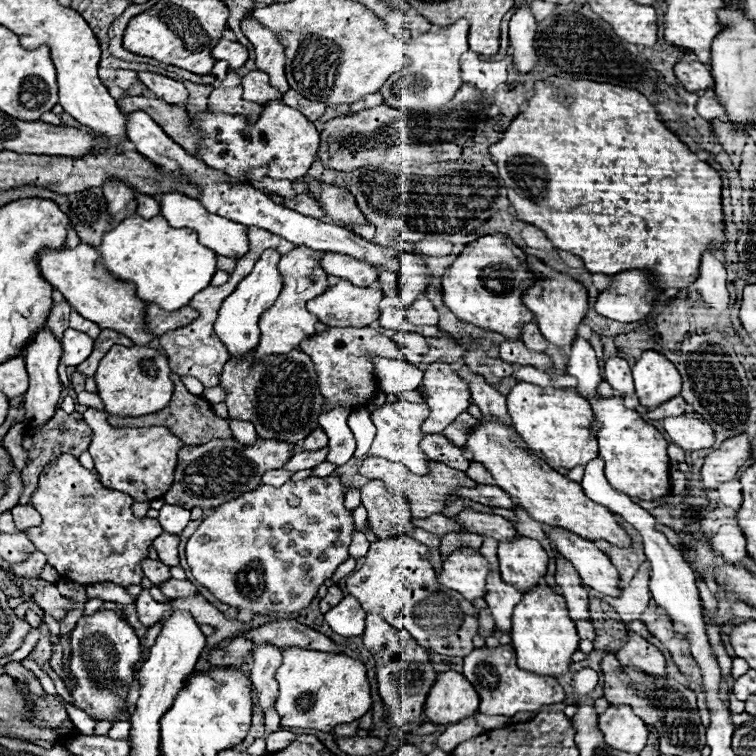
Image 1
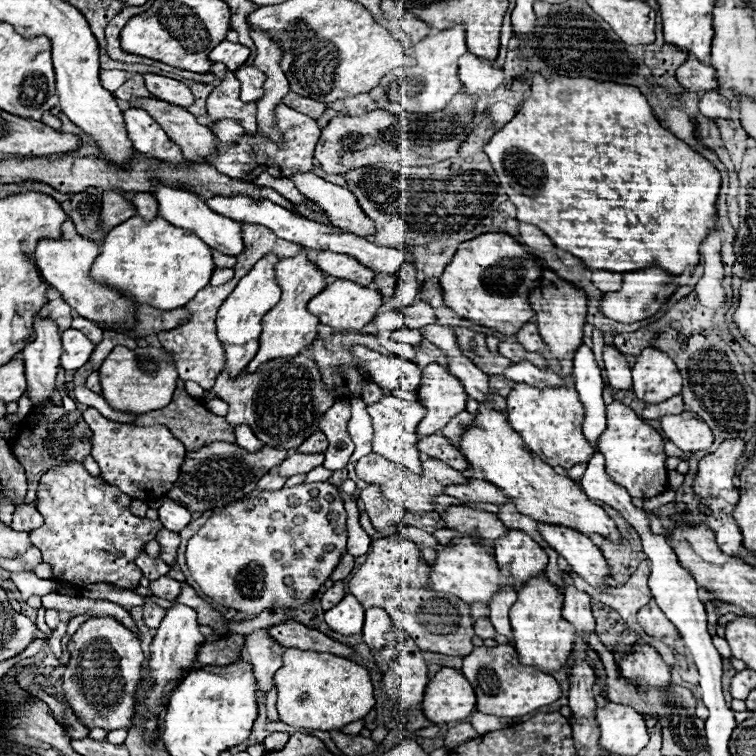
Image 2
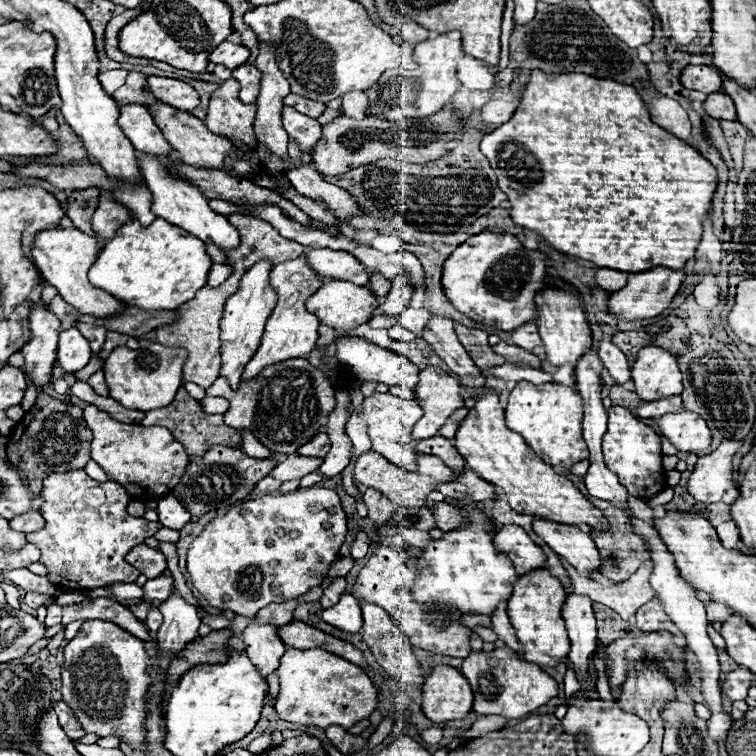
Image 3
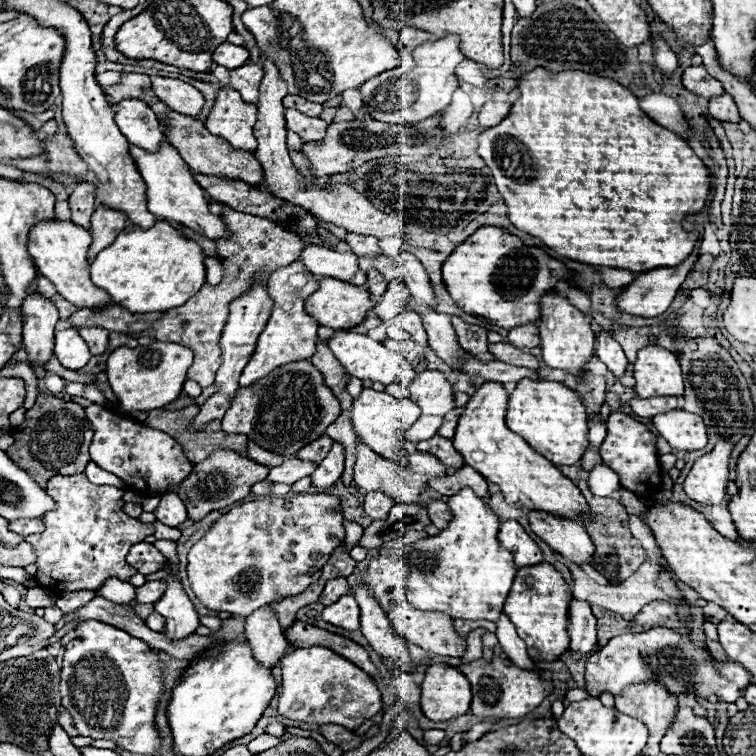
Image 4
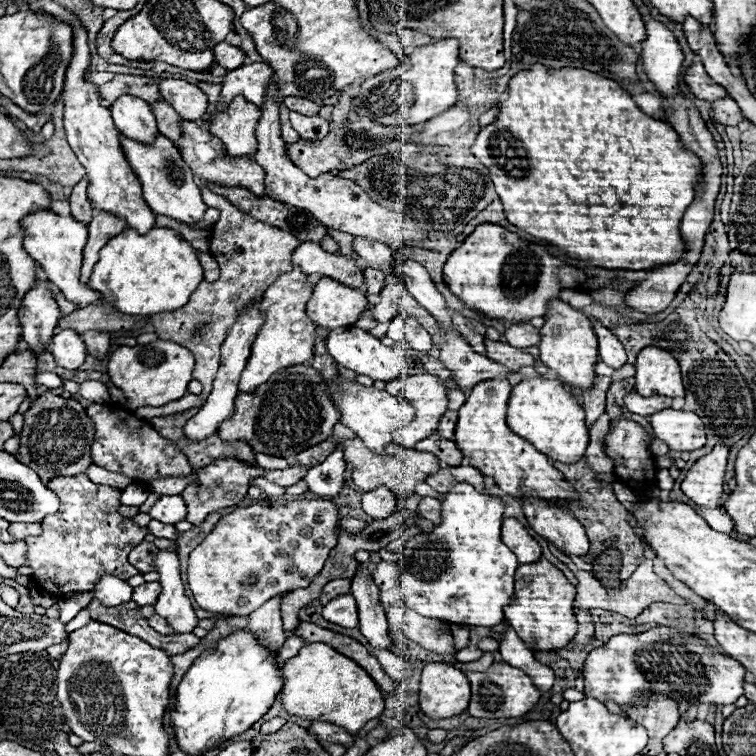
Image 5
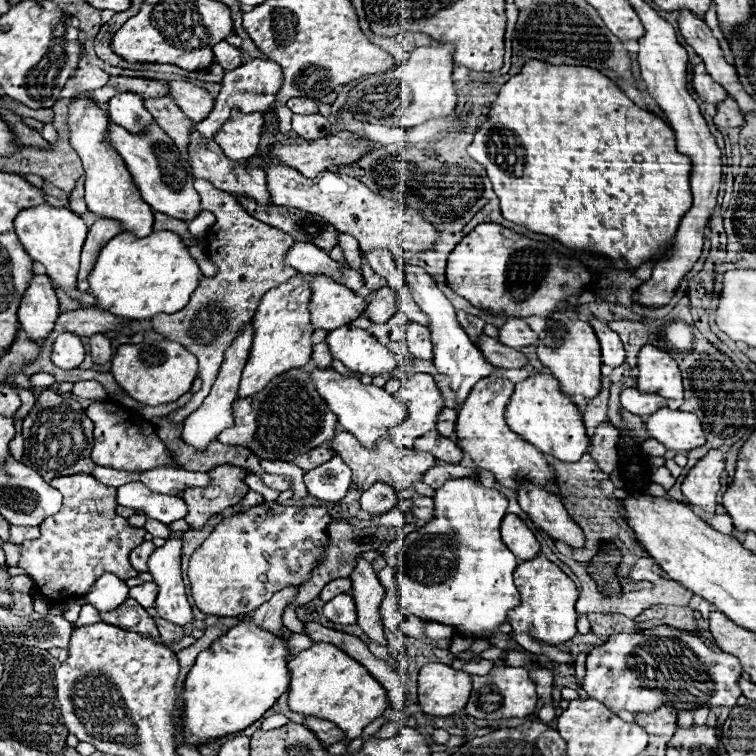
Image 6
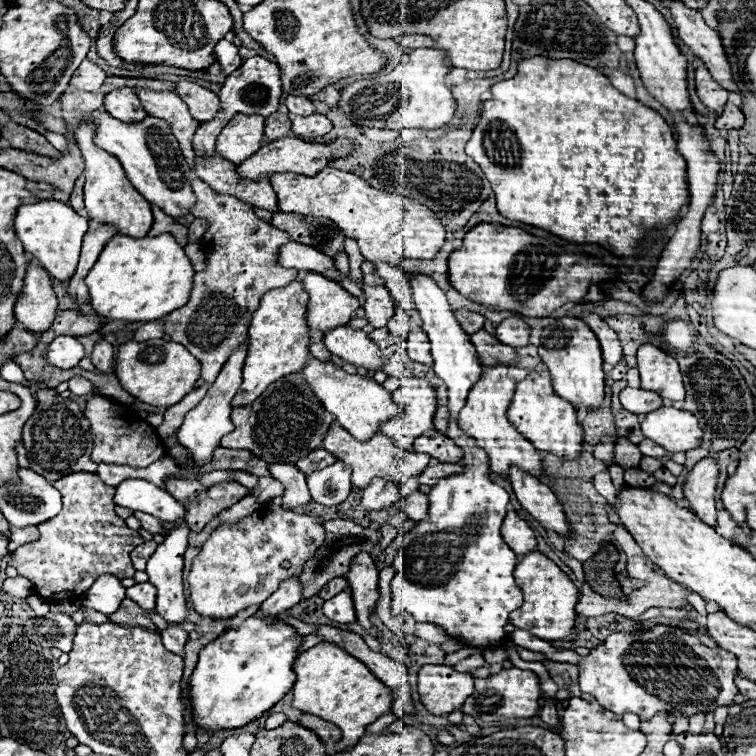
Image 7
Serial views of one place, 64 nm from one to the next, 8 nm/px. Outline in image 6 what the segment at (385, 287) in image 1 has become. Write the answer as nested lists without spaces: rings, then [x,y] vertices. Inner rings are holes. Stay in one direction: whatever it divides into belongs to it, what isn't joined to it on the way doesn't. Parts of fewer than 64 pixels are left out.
[[[364,264],[360,272],[362,272],[362,276],[364,276],[364,286],[366,286],[368,290],[378,290],[380,286],[386,286],[386,280],[384,280],[382,276],[374,274],[368,264]]]

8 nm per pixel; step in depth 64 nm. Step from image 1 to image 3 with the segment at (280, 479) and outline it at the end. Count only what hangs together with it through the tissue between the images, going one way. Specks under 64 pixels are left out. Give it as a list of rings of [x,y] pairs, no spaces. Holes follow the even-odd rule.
[[[266,476],[264,480],[260,480],[260,482],[256,484],[256,490],[262,492],[262,494],[272,494],[272,492],[276,492],[278,488],[280,488],[280,482],[278,482],[278,480],[272,480],[270,476]]]

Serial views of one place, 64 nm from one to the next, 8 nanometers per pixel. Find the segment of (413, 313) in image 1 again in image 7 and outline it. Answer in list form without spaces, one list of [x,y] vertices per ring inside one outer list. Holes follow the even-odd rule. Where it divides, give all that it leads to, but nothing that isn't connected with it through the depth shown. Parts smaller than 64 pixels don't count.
[[[416,330],[408,334],[408,354],[414,362],[432,366],[432,356],[430,356],[430,342],[424,330]]]

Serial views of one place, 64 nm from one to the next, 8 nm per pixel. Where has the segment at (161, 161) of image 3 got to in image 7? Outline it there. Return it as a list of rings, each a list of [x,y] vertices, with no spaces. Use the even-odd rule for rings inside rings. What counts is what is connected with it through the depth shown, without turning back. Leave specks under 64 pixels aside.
[[[92,112],[88,120],[96,126],[94,144],[118,158],[128,180],[150,204],[160,206],[168,216],[190,214],[190,206],[194,204],[190,188],[190,168],[186,166],[186,160],[178,148],[178,142],[168,122],[154,116],[146,116],[140,122],[128,124],[112,118],[108,112]]]

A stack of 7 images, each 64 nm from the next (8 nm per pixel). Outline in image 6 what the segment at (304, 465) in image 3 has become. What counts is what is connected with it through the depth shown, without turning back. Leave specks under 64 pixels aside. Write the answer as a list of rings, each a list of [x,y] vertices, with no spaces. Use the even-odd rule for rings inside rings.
[[[264,474],[264,476],[262,476],[262,482],[264,482],[268,488],[278,490],[278,492],[284,492],[284,490],[290,488],[290,484],[288,484],[286,478],[282,478],[282,476],[274,476],[274,474]]]

